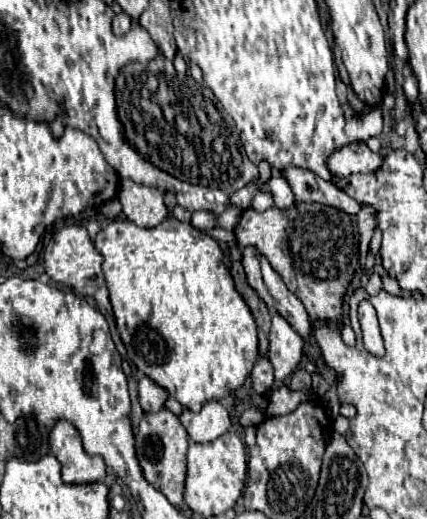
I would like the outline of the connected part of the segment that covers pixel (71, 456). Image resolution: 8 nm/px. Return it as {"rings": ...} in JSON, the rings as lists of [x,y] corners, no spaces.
{"rings":[[[59,420],[51,434],[49,434],[49,446],[55,458],[61,462],[61,476],[67,484],[89,484],[89,482],[103,482],[107,476],[107,468],[101,456],[89,456],[85,454],[81,446],[81,438],[77,430],[65,422]]]}

